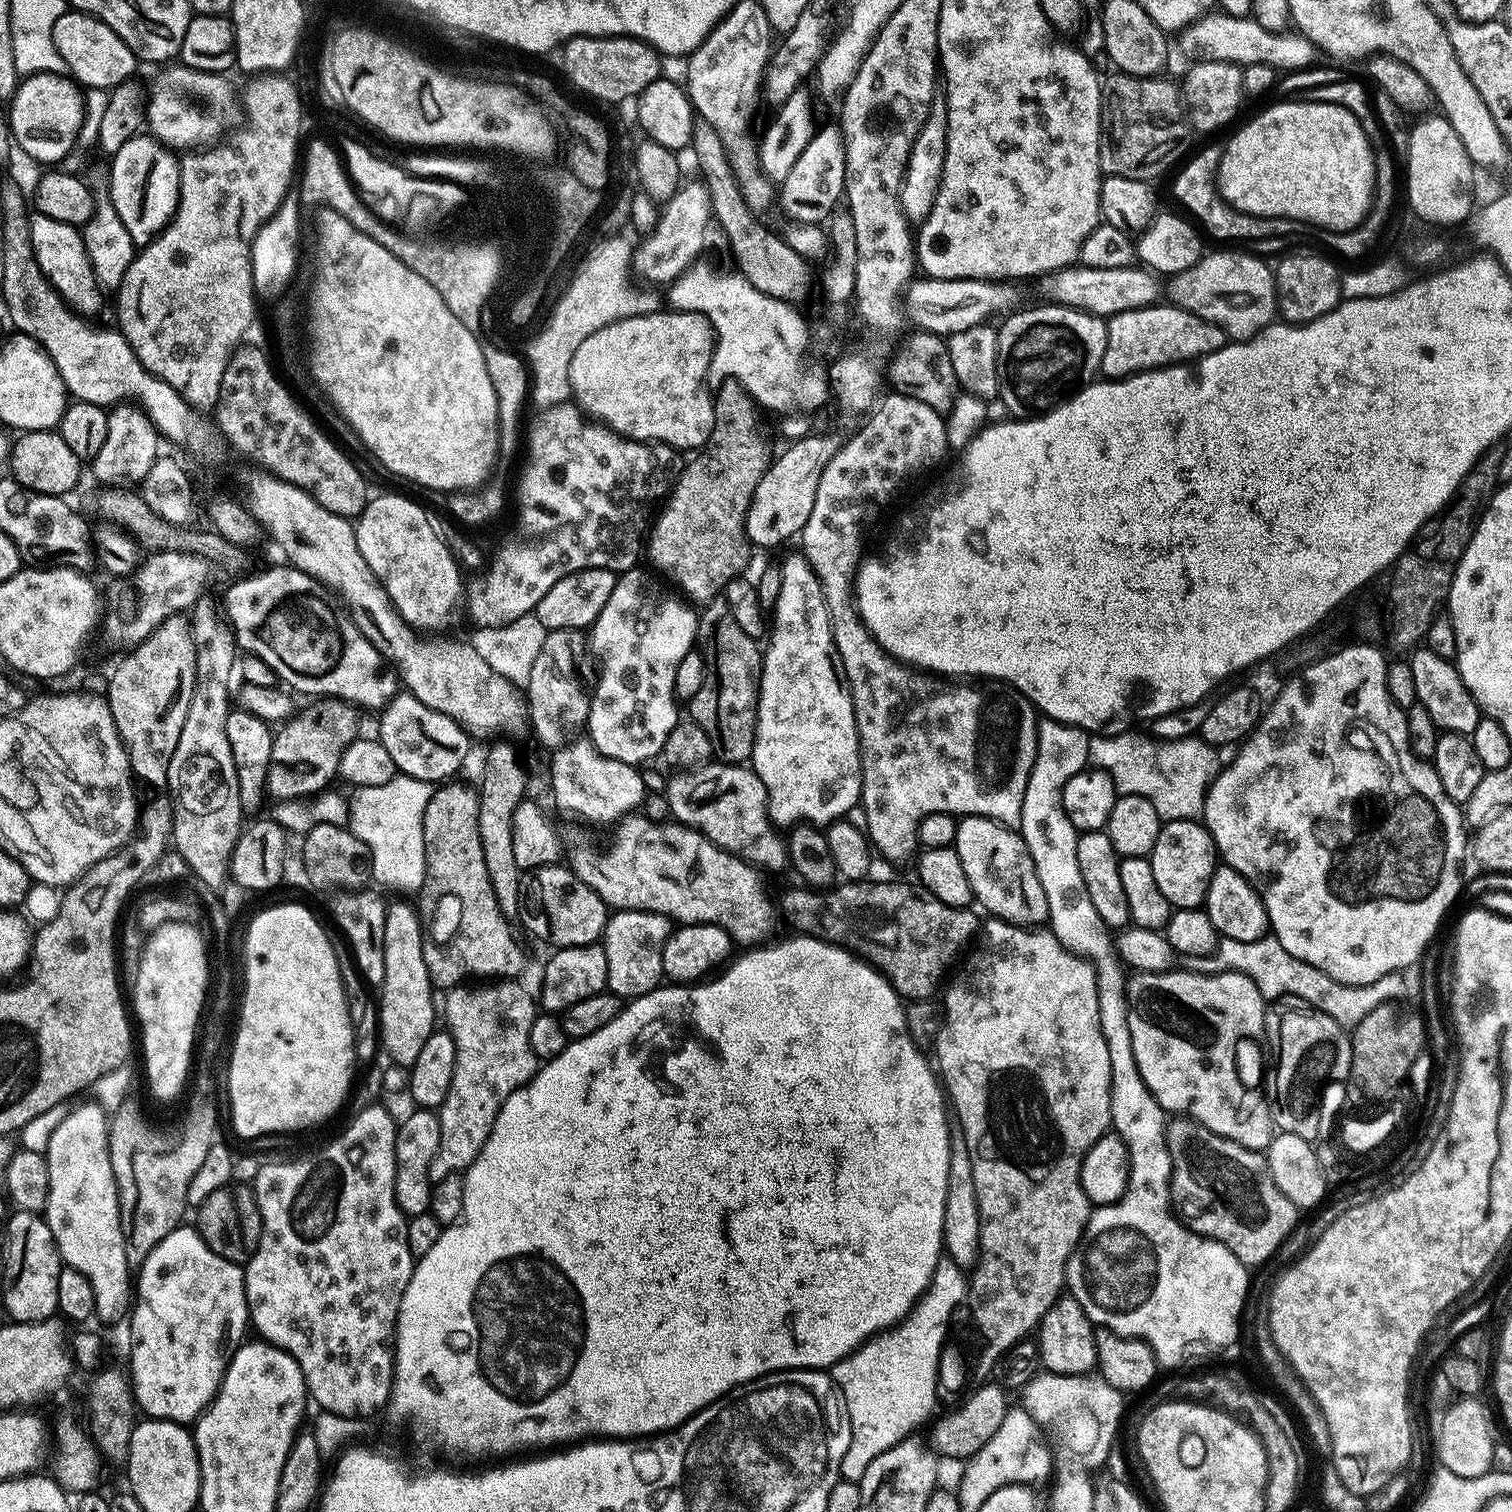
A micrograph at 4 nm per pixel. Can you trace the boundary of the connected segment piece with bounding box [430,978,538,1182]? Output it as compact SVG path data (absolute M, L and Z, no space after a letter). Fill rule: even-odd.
M500 978L495 982L480 982L477 988L457 986L447 989L448 996L442 1000L442 1020L446 1023L446 1031L454 1038L456 1057L454 1058L454 1078L450 1082L450 1090L440 1103L440 1141L438 1154L434 1154L434 1162L430 1162L430 1178L435 1182L455 1172L463 1173L478 1158L490 1130L494 1126L494 1118L498 1118L498 1110L502 1110L502 1102L514 1094L526 1082L536 1075L538 1061L530 1046L530 1026L534 1026L534 1018L538 1014L538 1004L532 996L516 984L515 979Z

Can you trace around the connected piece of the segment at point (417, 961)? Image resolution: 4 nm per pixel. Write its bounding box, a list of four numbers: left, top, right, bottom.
[378,904,438,1070]

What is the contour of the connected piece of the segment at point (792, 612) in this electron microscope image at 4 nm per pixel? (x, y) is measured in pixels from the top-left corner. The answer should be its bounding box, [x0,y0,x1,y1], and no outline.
[750,554,862,830]

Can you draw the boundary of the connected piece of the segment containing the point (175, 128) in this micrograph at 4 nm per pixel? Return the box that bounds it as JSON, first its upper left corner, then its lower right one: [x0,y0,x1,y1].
[146,66,232,150]

